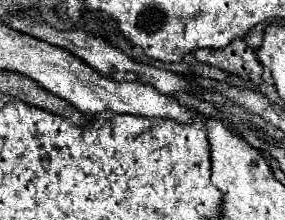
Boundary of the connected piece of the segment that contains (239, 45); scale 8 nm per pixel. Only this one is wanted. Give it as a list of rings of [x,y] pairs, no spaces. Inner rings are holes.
[[[233,40],[223,50],[201,48],[195,52],[195,58],[229,74],[237,74],[239,78],[249,78],[255,84],[263,82],[263,66],[255,60],[255,52],[245,44],[245,40]]]

